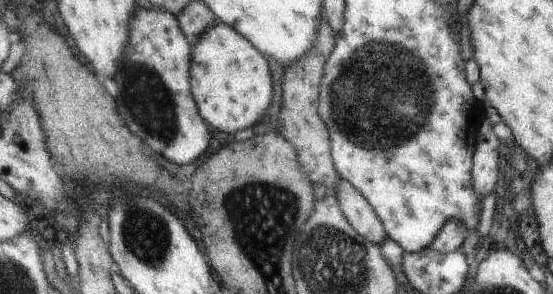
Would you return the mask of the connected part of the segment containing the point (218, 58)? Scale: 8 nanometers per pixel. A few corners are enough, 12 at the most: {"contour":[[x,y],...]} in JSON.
{"contour":[[217,21],[193,52],[201,117],[233,135],[268,113],[268,59]]}

